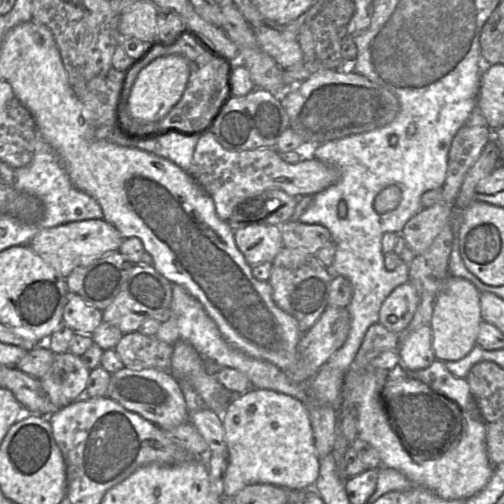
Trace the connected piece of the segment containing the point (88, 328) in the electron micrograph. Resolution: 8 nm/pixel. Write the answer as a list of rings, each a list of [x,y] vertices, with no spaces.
[[[66,294],[62,322],[75,331],[91,335],[103,322],[102,311],[91,306],[77,294]]]

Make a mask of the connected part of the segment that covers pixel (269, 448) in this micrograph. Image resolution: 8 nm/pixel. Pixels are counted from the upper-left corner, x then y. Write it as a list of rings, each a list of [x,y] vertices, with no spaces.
[[[265,389],[236,395],[222,415],[228,447],[225,497],[232,499],[248,485],[270,484],[287,490],[314,489],[320,459],[307,406],[298,399]]]

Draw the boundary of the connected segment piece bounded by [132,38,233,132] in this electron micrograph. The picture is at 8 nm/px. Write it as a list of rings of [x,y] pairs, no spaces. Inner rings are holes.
[[[184,38],[173,44],[157,46],[137,66],[144,68],[157,58],[171,54],[181,55],[187,59],[190,68],[189,80],[179,102],[167,113],[165,117],[152,123],[133,123],[132,128],[139,132],[148,132],[154,129],[168,127],[184,131],[195,131],[214,123],[222,107],[230,98],[231,63],[215,53],[208,52],[192,38]]]

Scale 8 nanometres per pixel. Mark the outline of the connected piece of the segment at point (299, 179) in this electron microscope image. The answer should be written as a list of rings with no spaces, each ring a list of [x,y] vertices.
[[[211,131],[199,138],[190,174],[213,199],[217,216],[230,224],[234,224],[235,219],[244,214],[248,203],[261,199],[259,195],[266,191],[280,190],[299,199],[305,195],[315,195],[340,179],[340,172],[335,166],[313,157],[298,164],[289,164],[280,158],[275,148],[227,150]]]

